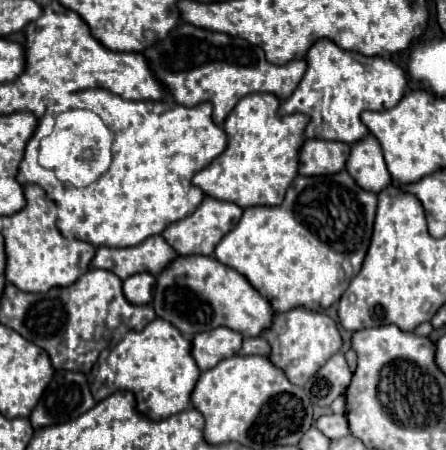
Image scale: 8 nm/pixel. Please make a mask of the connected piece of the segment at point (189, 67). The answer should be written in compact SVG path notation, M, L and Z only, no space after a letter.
M178 23L168 33L168 37L158 39L154 45L146 47L142 55L148 61L150 73L158 83L162 83L172 101L186 107L210 101L212 121L218 127L222 127L226 115L234 109L234 105L250 93L262 91L274 93L278 99L286 99L292 95L306 71L304 61L290 61L278 67L268 63L264 51L256 45L250 45L248 41L226 33L200 29L190 23Z

